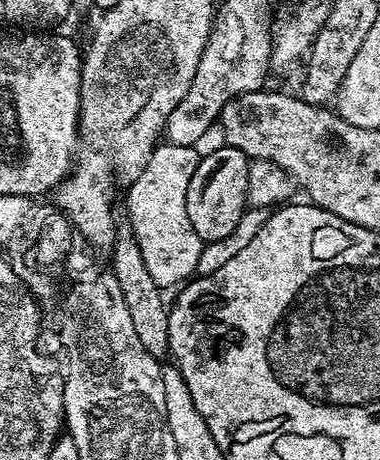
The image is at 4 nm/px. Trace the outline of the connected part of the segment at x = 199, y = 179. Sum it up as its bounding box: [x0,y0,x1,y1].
[187,145,252,244]

